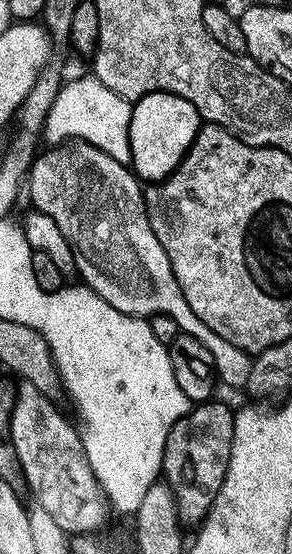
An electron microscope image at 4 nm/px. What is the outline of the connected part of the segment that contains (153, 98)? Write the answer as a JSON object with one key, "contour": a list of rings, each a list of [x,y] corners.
{"contour":[[[154,92],[145,94],[140,100],[134,101],[129,124],[129,144],[131,146],[131,163],[136,176],[143,182],[158,182],[164,180],[169,173],[178,168],[185,154],[191,149],[191,143],[201,127],[199,111],[185,98],[172,92]]]}

